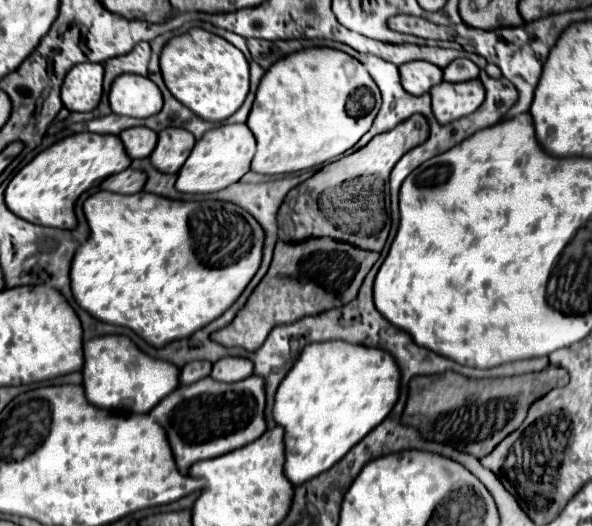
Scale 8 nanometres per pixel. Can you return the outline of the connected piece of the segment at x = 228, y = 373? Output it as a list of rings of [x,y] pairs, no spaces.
[[[227,356],[213,364],[211,378],[219,382],[239,382],[253,374],[253,362],[249,358],[233,358]]]

